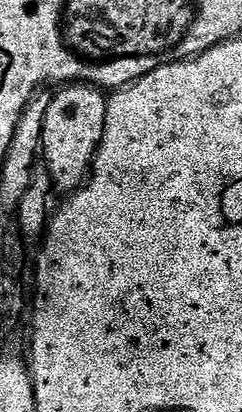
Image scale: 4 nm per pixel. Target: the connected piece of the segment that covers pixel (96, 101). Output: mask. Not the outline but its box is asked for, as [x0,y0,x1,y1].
[42,83,108,193]

